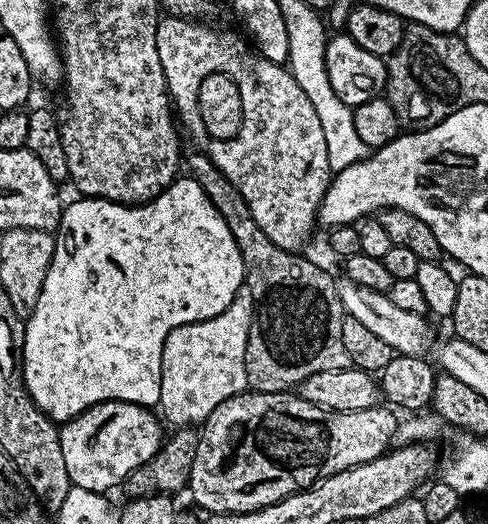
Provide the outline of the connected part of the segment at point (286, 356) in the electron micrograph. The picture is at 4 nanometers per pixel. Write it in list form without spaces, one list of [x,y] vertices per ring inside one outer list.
[[[195,150],[191,157],[186,157],[185,168],[192,180],[205,190],[205,194],[217,206],[217,214],[225,218],[225,226],[229,226],[229,234],[233,234],[233,242],[237,242],[237,250],[243,259],[243,275],[245,287],[251,292],[255,303],[255,315],[249,330],[249,342],[245,346],[245,374],[247,387],[252,392],[285,392],[298,389],[311,374],[321,374],[321,370],[345,370],[352,367],[349,353],[341,342],[341,322],[344,318],[343,304],[339,300],[336,277],[331,277],[323,268],[318,268],[311,260],[306,260],[299,252],[281,250],[269,238],[265,238],[265,230],[253,222],[253,214],[249,214],[249,206],[245,206],[245,198],[237,194],[237,186],[217,170],[215,163],[207,157],[206,151]]]

